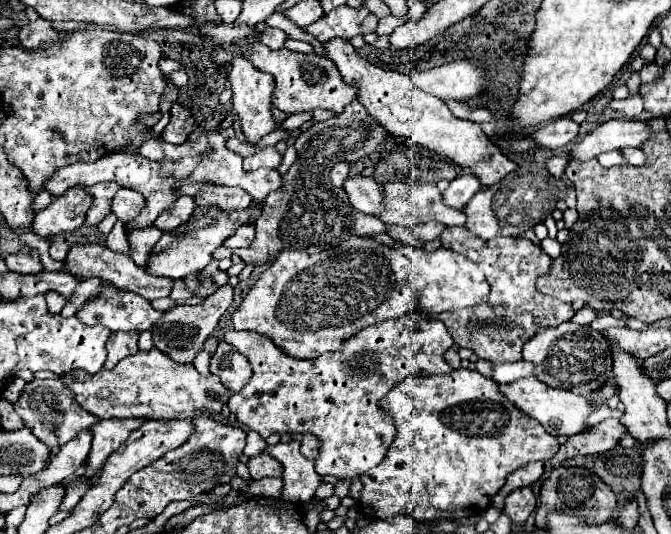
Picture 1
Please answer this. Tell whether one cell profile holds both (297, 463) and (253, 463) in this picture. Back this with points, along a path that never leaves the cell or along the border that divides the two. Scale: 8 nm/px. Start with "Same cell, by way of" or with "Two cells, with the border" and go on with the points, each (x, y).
Two cells, with the border (263, 452), (267, 453), (268, 455), (271, 455), (272, 457), (274, 457), (274, 459), (277, 459), (282, 464), (282, 478)

